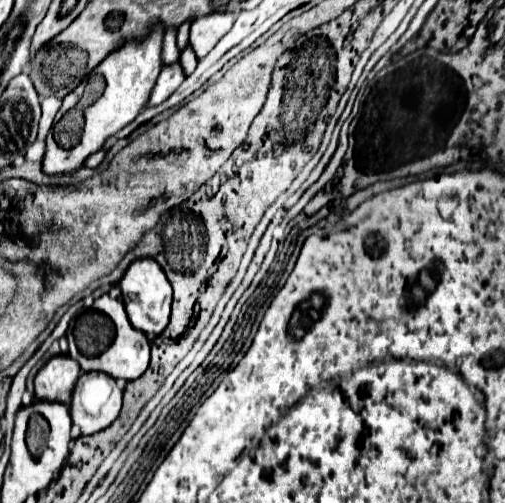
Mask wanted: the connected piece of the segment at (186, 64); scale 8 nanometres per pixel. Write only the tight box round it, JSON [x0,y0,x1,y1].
[179,45,197,75]

